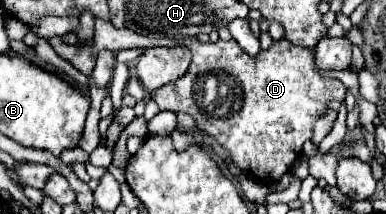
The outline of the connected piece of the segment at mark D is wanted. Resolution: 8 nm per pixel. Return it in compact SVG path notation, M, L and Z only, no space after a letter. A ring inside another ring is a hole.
M96 18L93 44L75 48L63 44L59 36L49 40L55 52L69 60L79 72L89 76L95 68L97 52L119 52L125 48L147 46L187 46L193 54L189 70L177 82L159 88L153 94L159 110L185 112L195 118L199 130L211 134L225 150L231 152L233 164L261 182L277 182L289 172L291 164L301 156L301 148L313 136L313 124L329 112L329 102L345 100L345 86L341 80L321 76L315 68L313 50L297 46L287 38L273 42L259 58L245 54L235 40L199 42L197 38L169 38L161 34L135 34L127 28L113 28L109 22ZM217 76L239 76L239 86L231 88L219 82Z

